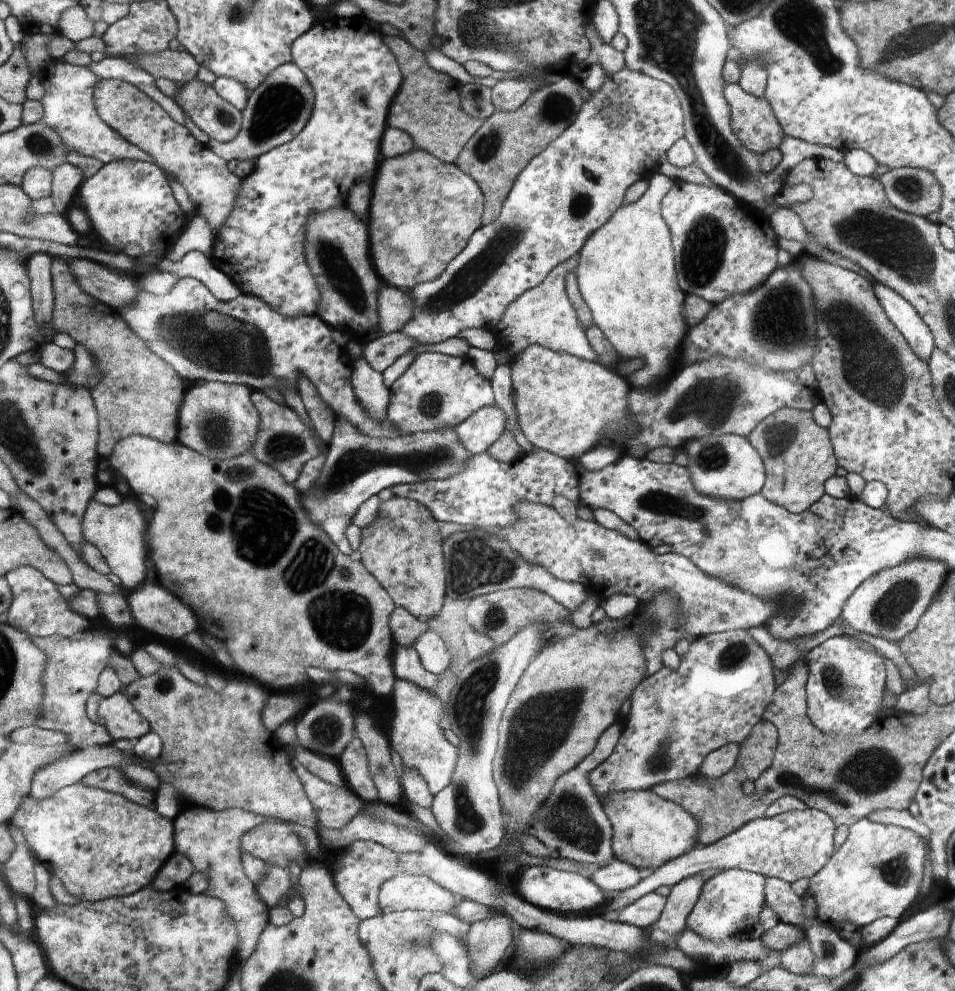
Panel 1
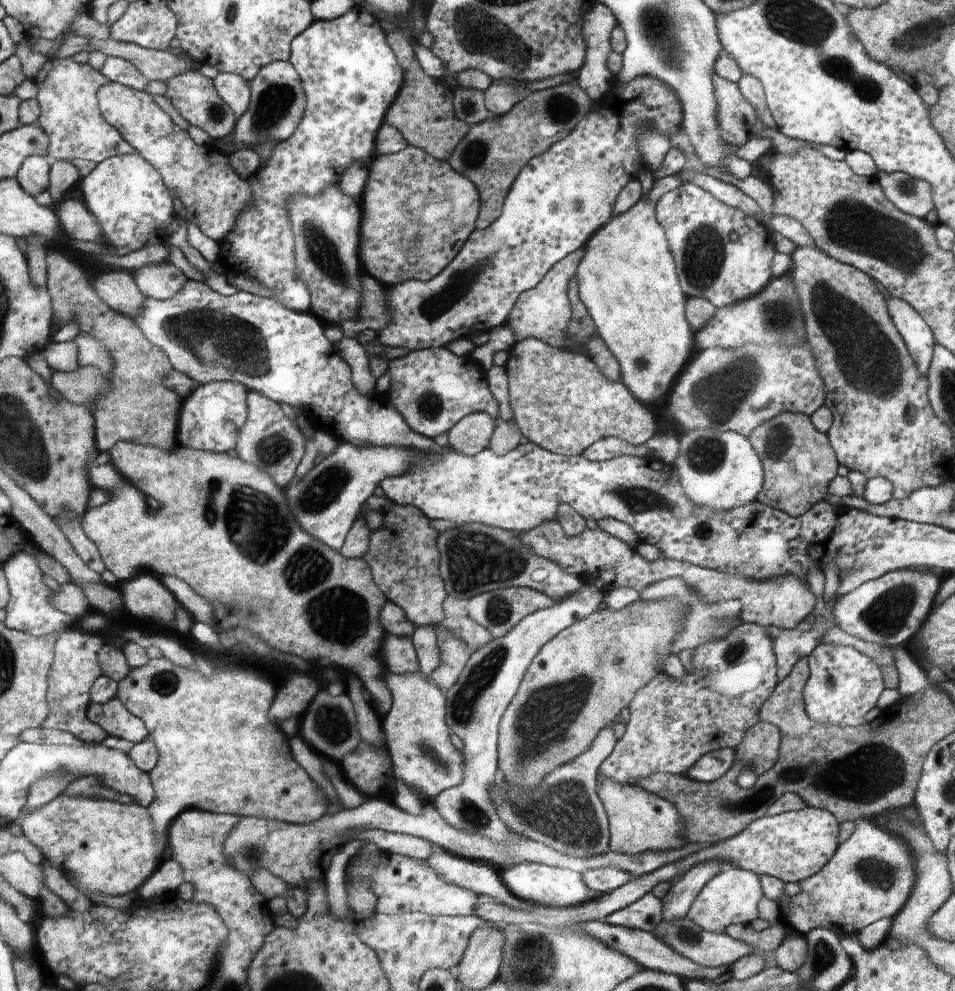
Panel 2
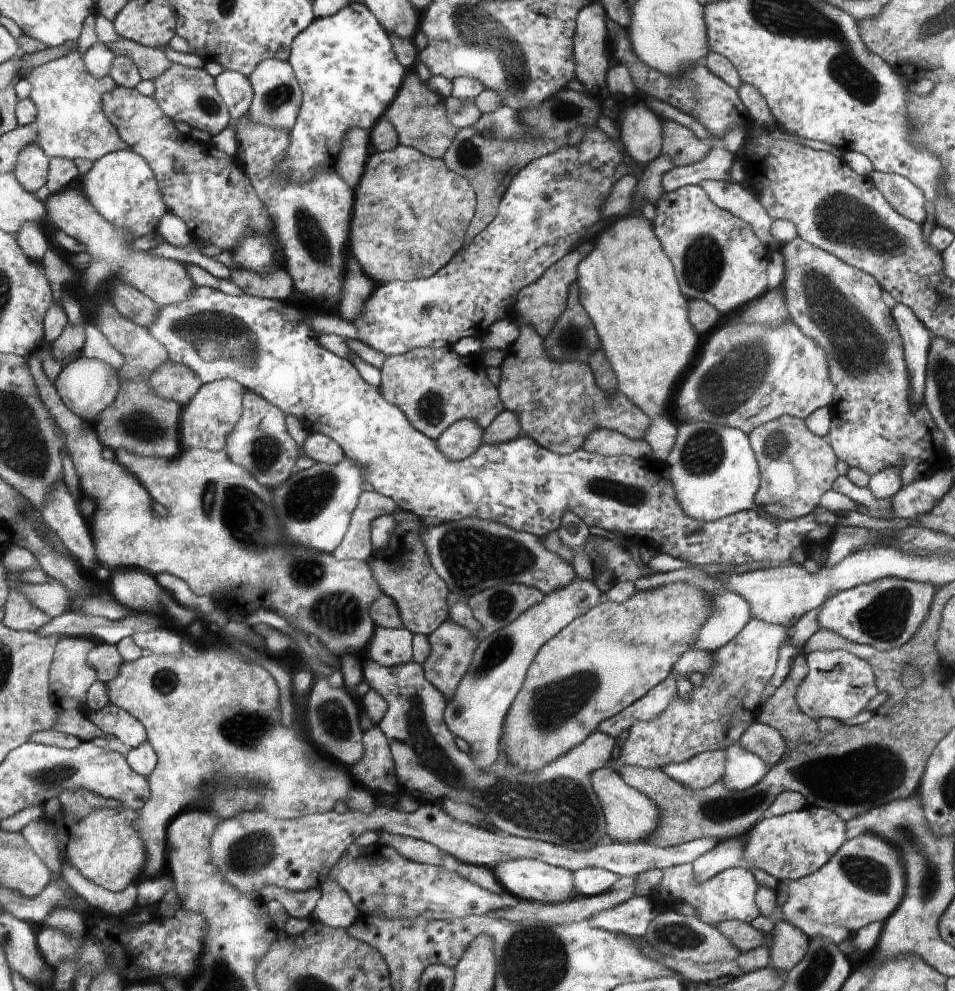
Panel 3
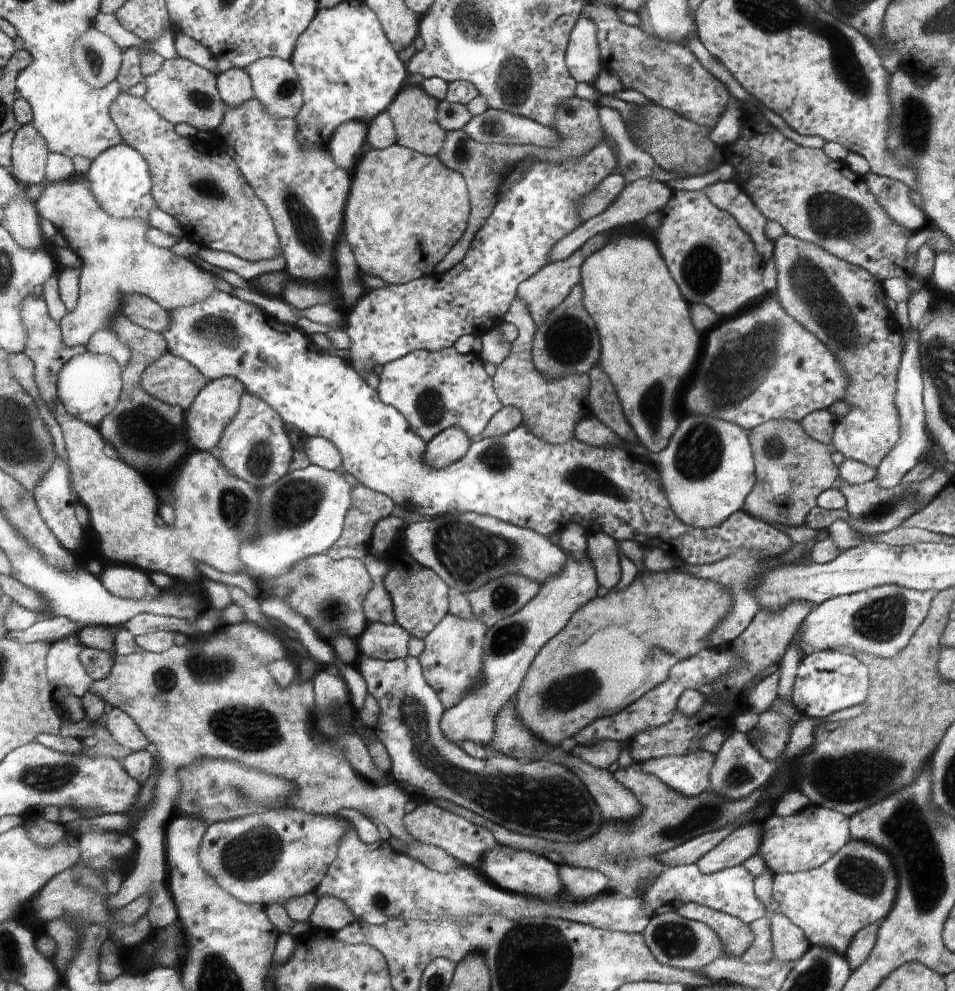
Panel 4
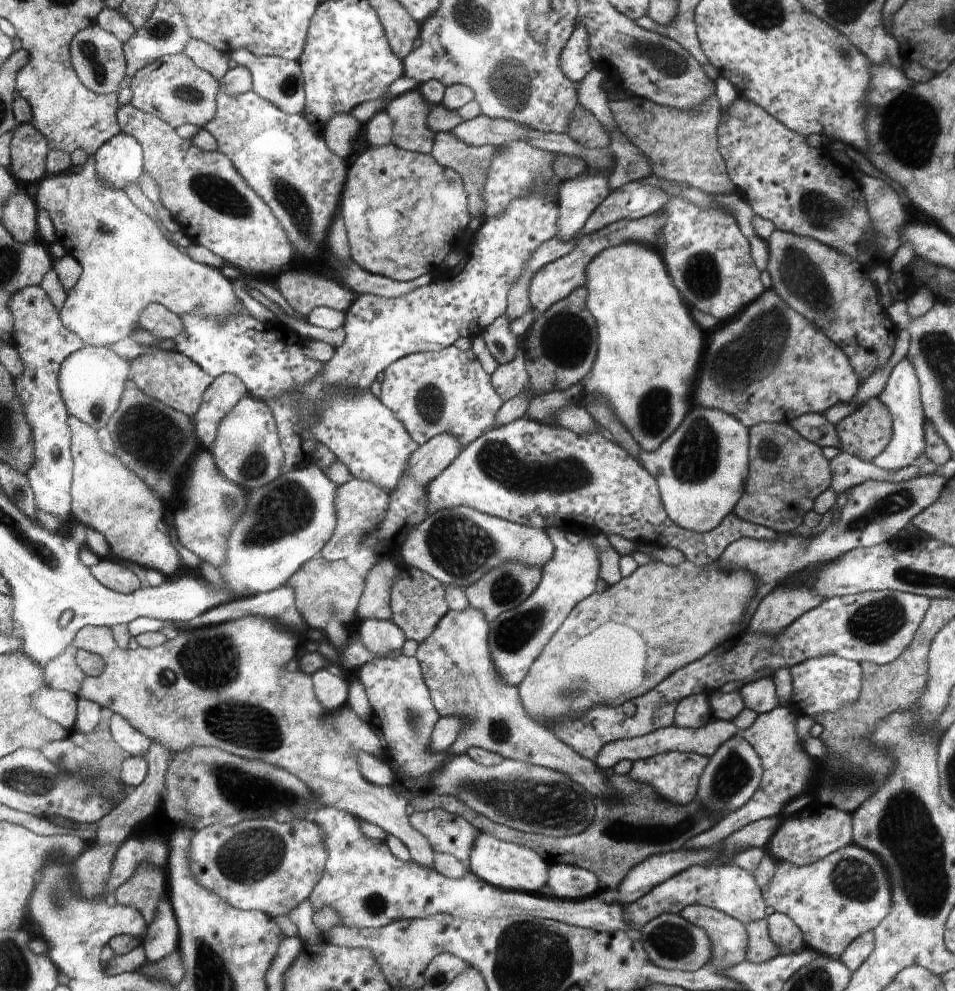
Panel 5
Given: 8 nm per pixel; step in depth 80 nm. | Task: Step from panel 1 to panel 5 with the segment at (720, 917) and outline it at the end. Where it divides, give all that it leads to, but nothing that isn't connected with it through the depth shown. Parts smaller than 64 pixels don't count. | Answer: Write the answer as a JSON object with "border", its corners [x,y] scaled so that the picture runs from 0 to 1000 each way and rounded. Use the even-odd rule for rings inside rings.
{"border":[[[725,873],[720,878],[712,880],[699,888],[687,893],[676,903],[654,914],[653,922],[661,936],[671,938],[695,921],[711,922],[720,913],[737,913],[746,915],[761,923],[773,927],[779,933],[790,928],[798,928],[802,925],[800,916],[802,909],[799,901],[794,896],[792,887],[782,877],[775,876],[774,873]]]}

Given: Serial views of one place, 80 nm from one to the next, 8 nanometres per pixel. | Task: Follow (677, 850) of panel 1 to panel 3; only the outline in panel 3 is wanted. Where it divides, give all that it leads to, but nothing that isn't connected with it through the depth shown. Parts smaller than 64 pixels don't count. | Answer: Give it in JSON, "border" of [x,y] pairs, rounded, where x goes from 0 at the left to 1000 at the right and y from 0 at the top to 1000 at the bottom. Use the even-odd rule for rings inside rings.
{"border":[[[637,774],[623,777],[619,781],[619,792],[631,815],[636,831],[636,849],[654,853],[676,851],[674,849],[679,849],[692,835],[694,816],[682,804],[658,793],[645,778]]]}

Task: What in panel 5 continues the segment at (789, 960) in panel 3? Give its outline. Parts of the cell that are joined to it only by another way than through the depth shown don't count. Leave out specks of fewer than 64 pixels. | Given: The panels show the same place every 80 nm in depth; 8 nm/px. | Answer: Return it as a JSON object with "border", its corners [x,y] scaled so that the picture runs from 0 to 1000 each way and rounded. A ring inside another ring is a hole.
{"border":[[[809,921],[802,925],[806,933],[807,948],[819,960],[817,964],[826,964],[842,959],[841,942],[837,934],[821,921]]]}

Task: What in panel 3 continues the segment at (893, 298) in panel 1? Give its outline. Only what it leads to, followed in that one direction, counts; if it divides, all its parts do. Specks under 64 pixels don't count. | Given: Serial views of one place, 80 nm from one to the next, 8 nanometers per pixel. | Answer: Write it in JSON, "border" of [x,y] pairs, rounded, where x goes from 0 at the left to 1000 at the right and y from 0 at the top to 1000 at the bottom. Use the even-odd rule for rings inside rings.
{"border":[[[945,306],[934,311],[934,320],[945,342],[947,364],[954,380],[955,407],[960,407],[965,403],[969,391],[972,354],[977,337],[961,323],[958,315]]]}

